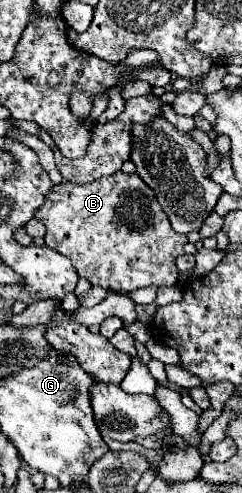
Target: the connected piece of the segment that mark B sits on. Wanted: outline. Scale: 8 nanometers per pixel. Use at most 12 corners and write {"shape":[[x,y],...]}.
{"shape":[[138,173],[54,185],[50,249],[114,291],[178,281],[176,233]]}

